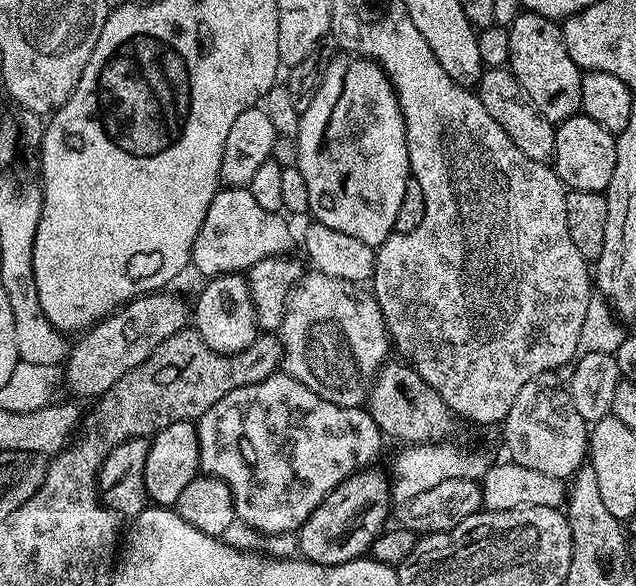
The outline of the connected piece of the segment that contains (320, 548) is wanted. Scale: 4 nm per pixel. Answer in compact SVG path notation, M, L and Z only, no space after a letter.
M365 468L350 475L338 488L334 488L314 508L298 531L299 555L308 562L323 566L337 566L369 553L372 541L385 529L384 520L390 516L389 479L376 468Z

